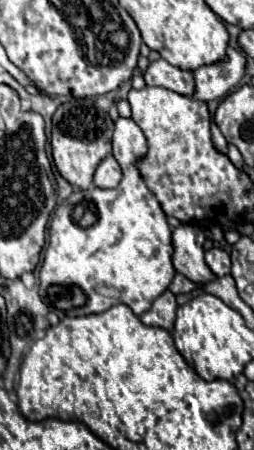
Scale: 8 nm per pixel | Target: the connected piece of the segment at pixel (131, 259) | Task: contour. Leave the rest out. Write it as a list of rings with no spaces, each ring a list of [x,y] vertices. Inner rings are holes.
[[[118,117],[118,119],[114,121],[114,139],[112,139],[112,147],[114,147],[114,151],[112,151],[114,159],[116,159],[118,163],[122,163],[122,169],[124,169],[124,177],[122,177],[122,181],[118,183],[118,187],[114,187],[114,189],[92,187],[92,189],[86,189],[86,191],[74,189],[74,193],[72,193],[66,201],[62,201],[62,203],[56,207],[54,217],[52,217],[52,223],[50,223],[50,231],[48,231],[48,249],[46,249],[46,253],[44,253],[44,261],[42,261],[42,267],[40,267],[40,297],[42,297],[42,301],[44,301],[52,311],[58,311],[58,313],[62,313],[62,315],[77,317],[90,315],[90,313],[102,313],[102,311],[106,311],[106,309],[110,309],[112,305],[118,305],[118,303],[126,303],[136,315],[142,315],[144,311],[150,309],[152,301],[154,301],[158,295],[162,295],[162,291],[168,289],[168,285],[170,285],[170,281],[172,281],[172,277],[174,277],[174,273],[176,273],[174,267],[172,267],[172,243],[170,243],[170,227],[168,227],[168,223],[166,223],[166,215],[164,215],[160,203],[150,195],[148,187],[142,183],[142,177],[140,177],[138,169],[134,167],[134,163],[136,163],[142,155],[146,155],[146,137],[142,135],[140,127],[138,127],[132,119]],[[76,291],[80,291],[82,297],[76,297]]]

